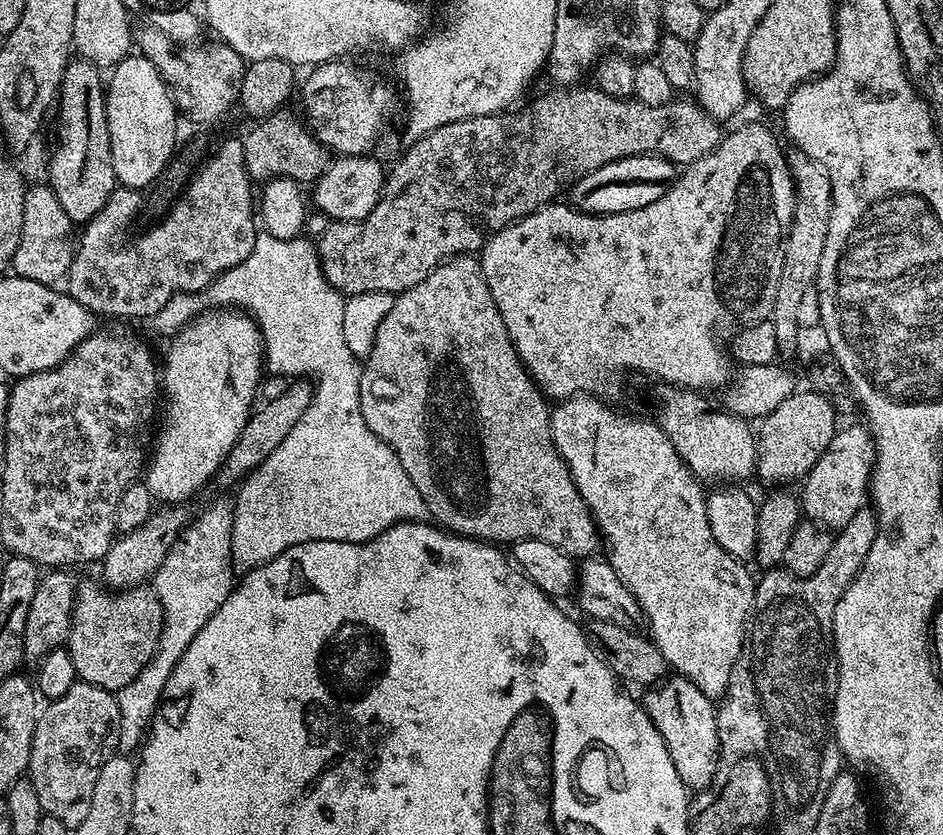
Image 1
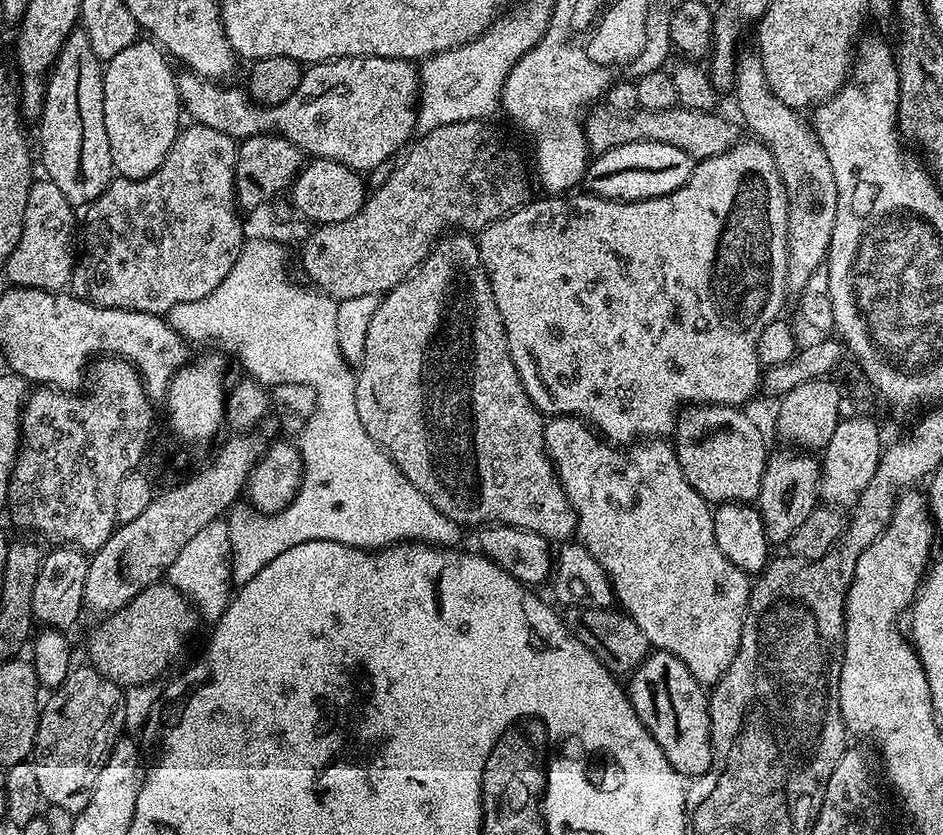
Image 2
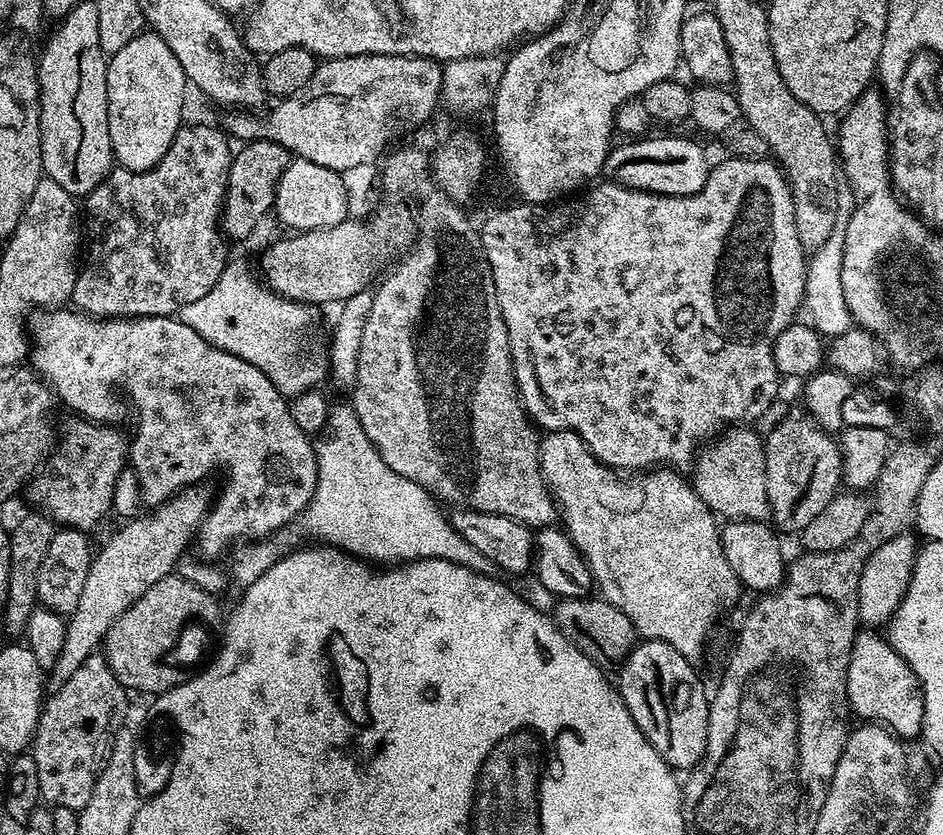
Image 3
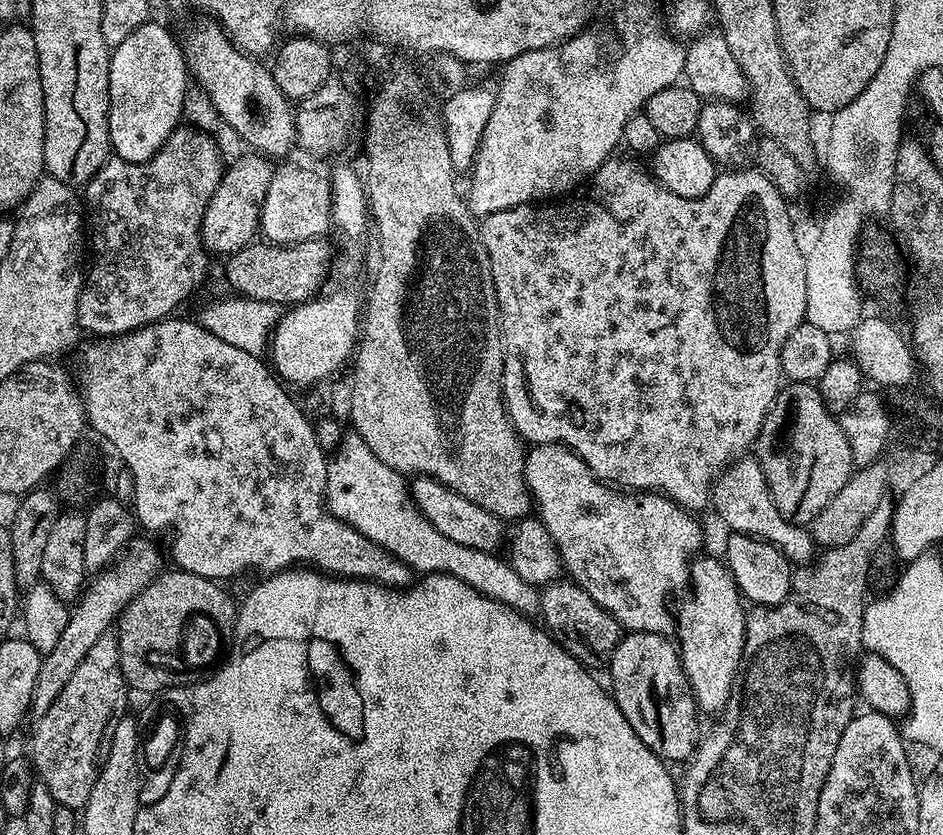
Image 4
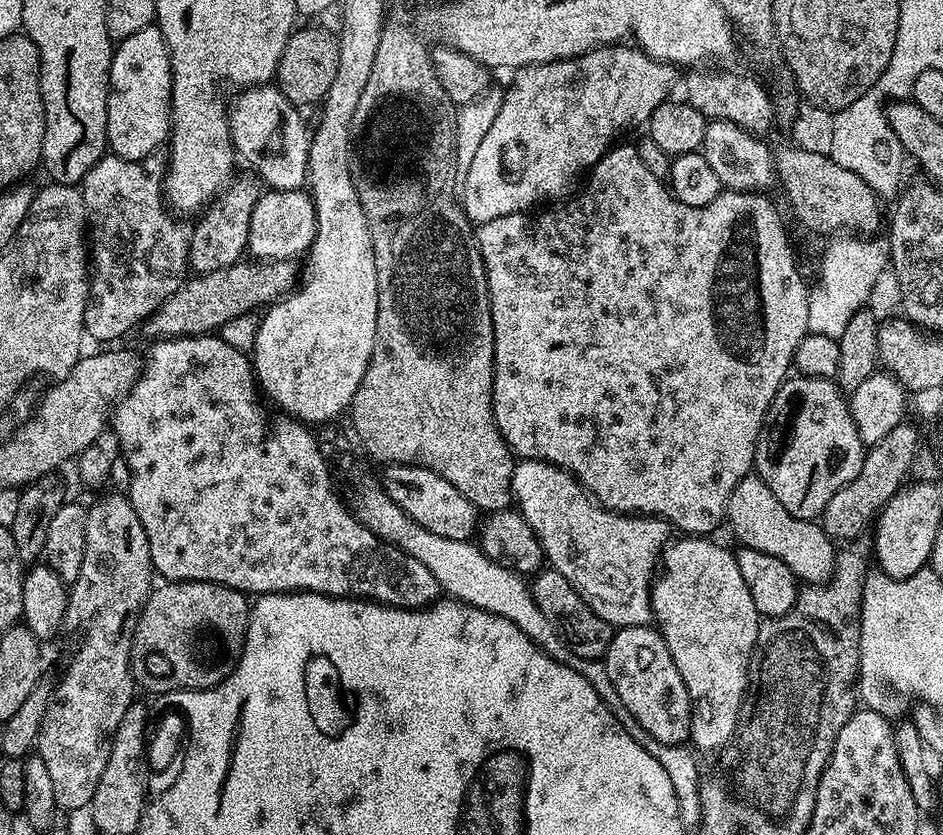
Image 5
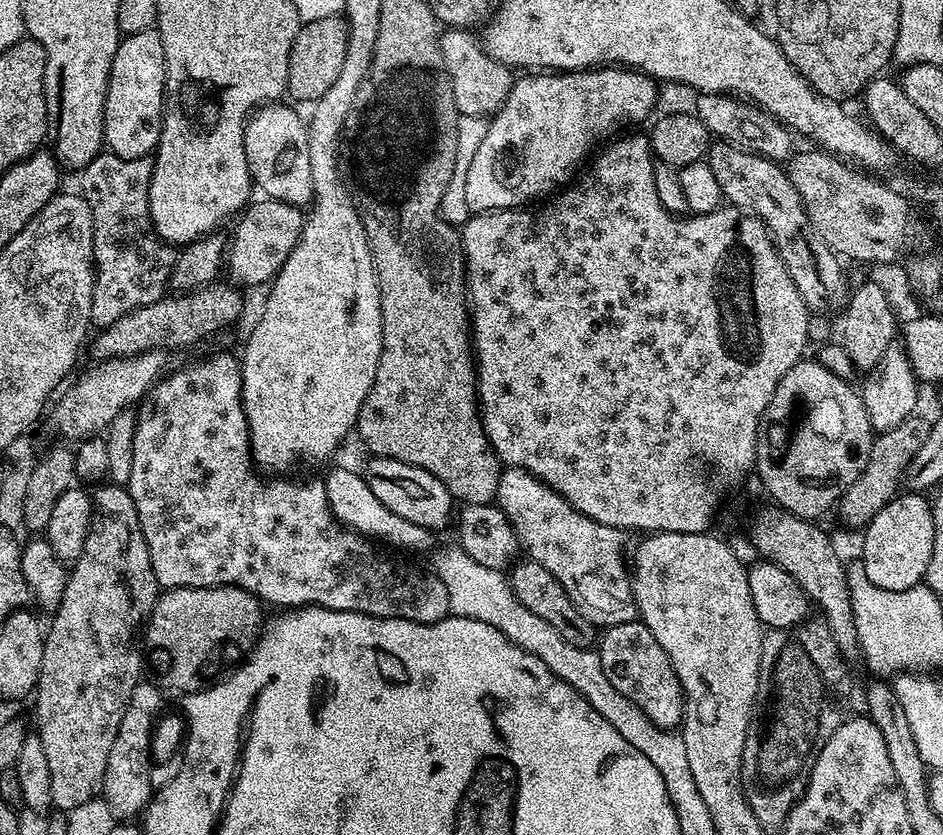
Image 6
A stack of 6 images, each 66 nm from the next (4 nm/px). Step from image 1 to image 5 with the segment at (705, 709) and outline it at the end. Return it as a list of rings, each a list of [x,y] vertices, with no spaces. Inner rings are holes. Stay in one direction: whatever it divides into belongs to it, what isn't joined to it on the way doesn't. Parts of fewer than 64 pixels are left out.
[[[655,627],[616,628],[602,663],[616,691],[619,707],[624,707],[632,715],[631,719],[638,726],[642,726],[646,736],[663,744],[684,744],[691,737],[692,700],[688,696],[686,682],[682,682],[682,674],[678,674],[678,666],[674,666],[674,658],[670,658],[666,642]]]

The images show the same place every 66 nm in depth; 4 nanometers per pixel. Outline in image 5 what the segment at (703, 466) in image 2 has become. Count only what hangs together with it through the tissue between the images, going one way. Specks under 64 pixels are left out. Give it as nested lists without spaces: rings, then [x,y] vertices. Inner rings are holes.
[[[749,474],[746,478],[742,478],[742,482],[738,482],[738,486],[734,486],[728,499],[726,524],[727,527],[732,527],[733,534],[741,540],[739,543],[743,547],[750,550],[762,550],[762,554],[774,554],[774,558],[786,562],[786,566],[790,566],[790,570],[796,575],[797,581],[805,585],[826,583],[832,576],[832,571],[836,569],[838,548],[824,532],[823,527],[816,520],[794,518],[794,514],[790,514],[790,510],[786,510],[786,506],[782,506],[782,502],[774,498],[770,486],[766,486],[766,482],[755,474]]]

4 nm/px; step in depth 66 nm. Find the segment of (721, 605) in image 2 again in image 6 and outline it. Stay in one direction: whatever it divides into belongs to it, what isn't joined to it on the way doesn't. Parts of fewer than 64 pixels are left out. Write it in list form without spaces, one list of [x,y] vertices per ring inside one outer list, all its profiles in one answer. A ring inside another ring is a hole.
[[[505,467],[501,471],[495,503],[514,526],[516,538],[520,541],[520,547],[526,553],[527,559],[537,560],[542,566],[546,566],[546,570],[550,570],[550,574],[554,574],[554,578],[558,578],[558,582],[562,582],[574,606],[578,606],[578,610],[591,624],[611,626],[637,619],[632,578],[626,563],[626,548],[625,552],[623,548],[625,533],[621,529],[602,526],[602,522],[586,518],[581,512],[574,510],[574,506],[570,506],[570,502],[566,502],[566,498],[555,492],[550,485],[543,480],[537,480],[521,468]]]

